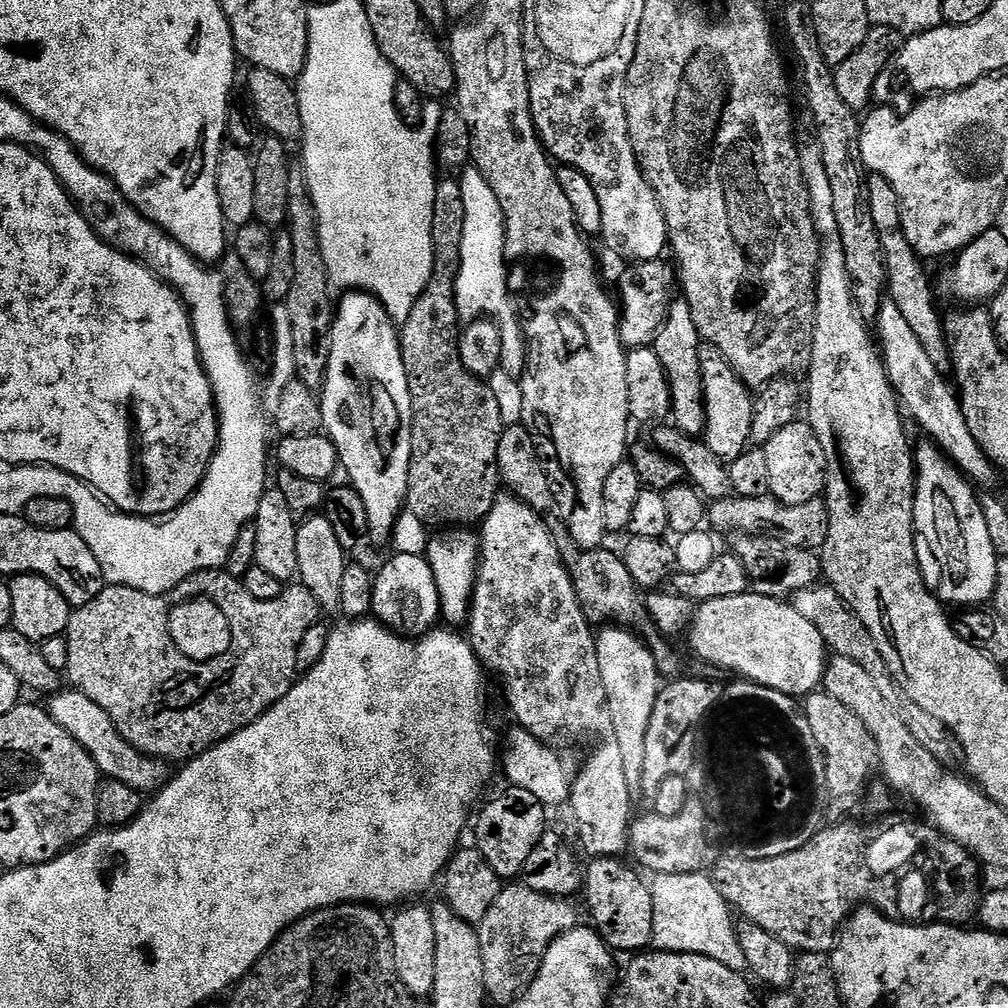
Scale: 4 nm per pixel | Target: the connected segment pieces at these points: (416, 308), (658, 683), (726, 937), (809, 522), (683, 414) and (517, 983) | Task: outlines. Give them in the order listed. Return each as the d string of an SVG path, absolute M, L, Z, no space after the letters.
M441 179L436 186L434 214L432 215L432 273L422 290L422 294L414 302L410 314L402 321L398 328L400 353L402 354L402 362L406 366L408 389L410 390L410 398L412 399L412 449L410 450L410 474L408 475L406 508L407 511L417 515L421 522L427 526L433 526L433 524L442 524L438 526L479 525L490 514L490 510L496 505L496 497L501 495L502 492L502 481L500 479L500 471L498 470L498 442L502 438L505 429L505 425L502 422L502 413L498 408L498 401L494 398L494 393L488 383L481 379L481 377L470 374L470 370L466 370L466 366L462 366L462 358L460 357L460 334L462 328L460 325L460 315L456 309L455 280L459 272L462 230L463 206L459 179Z
M608 626L597 635L598 667L602 669L602 686L606 686L606 702L614 726L614 739L622 754L622 770L626 770L626 782L634 790L642 782L642 762L646 758L646 726L650 726L650 714L654 714L654 702L662 687L662 677L650 654L648 645L635 631L623 626Z
M657 873L652 880L649 885L651 901L654 904L652 944L657 951L702 954L703 957L713 958L714 961L722 963L735 972L744 972L747 969L745 955L741 943L738 942L737 925L732 920L733 911L722 898L721 892L717 890L716 884L709 875Z
M733 494L711 501L706 508L706 520L709 525L713 524L711 527L717 533L732 532L742 536L784 540L786 546L798 546L811 552L823 549L830 530L828 506L823 499L802 502L802 506L786 506L770 494L762 498L742 498Z
M683 298L673 299L672 304L668 307L668 316L665 317L664 324L661 325L656 335L654 347L658 354L658 362L662 362L670 386L670 398L672 399L671 423L679 432L685 432L687 436L697 438L703 437L706 424L702 372L698 362L701 343L687 300Z
M512 882L501 887L494 906L486 910L486 918L478 926L484 990L489 1001L496 1004L515 1005L520 993L532 983L540 969L540 959L546 950L564 932L577 927L576 912L567 899L551 894L543 896L530 890L523 882Z

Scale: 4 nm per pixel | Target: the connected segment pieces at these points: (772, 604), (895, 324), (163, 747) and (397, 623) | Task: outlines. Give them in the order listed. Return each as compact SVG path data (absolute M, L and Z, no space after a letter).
M751 590L734 598L714 598L699 605L693 611L690 627L686 632L687 638L696 651L697 661L712 664L718 670L724 671L725 668L728 672L737 672L738 675L745 676L745 681L761 684L795 698L803 698L823 685L824 670L830 659L822 634L818 634L818 629L807 618L802 618L798 610L794 610L791 602L760 596Z
M891 302L881 303L874 323L874 332L882 349L884 370L888 373L892 391L903 411L907 415L909 412L916 419L917 426L929 436L925 437L939 448L977 489L995 489L992 487L996 484L998 469L984 453L982 446L974 442L974 434L970 434L970 426L966 426L966 418L960 409L960 398L955 387L949 381L947 384L944 381L947 380L945 373L938 371L934 362L930 362L926 350L914 335L914 329L906 323L906 317L898 311L898 306Z
M227 570L196 572L190 578L183 580L177 588L165 592L163 596L150 596L147 592L140 592L137 588L127 588L121 584L105 586L98 594L98 598L94 598L94 602L75 609L70 618L66 633L70 646L70 666L66 673L66 680L67 683L68 680L72 683L69 685L75 691L86 694L90 702L100 706L110 716L120 737L132 748L165 762L171 762L171 760L187 762L210 750L214 745L221 744L238 730L250 726L263 712L269 712L278 701L289 699L292 686L298 679L296 671L298 646L306 630L310 630L310 626L314 626L321 619L320 615L322 615L322 609L317 604L314 594L310 594L310 590L306 590L303 586L285 587L284 592L278 594L278 598L270 602L258 602L258 598L250 598L250 594L246 594L243 583L237 577L230 575Z
M396 552L374 576L374 602L371 615L399 636L419 638L433 631L441 619L440 598L435 574L423 554Z

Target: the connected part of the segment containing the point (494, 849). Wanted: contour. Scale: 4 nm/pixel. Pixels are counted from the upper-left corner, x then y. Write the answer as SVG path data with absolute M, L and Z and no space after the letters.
M511 786L505 787L505 789L505 792L497 800L492 800L484 809L482 809L483 807L479 809L479 812L481 811L480 817L477 820L475 817L474 820L474 828L476 824L476 840L474 840L474 844L475 847L480 849L482 858L486 858L486 862L490 862L494 874L498 874L502 878L516 878L523 873L526 858L530 858L534 846L538 846L538 842L543 838L549 824L548 816L544 813L547 812L546 805L538 802L538 798L534 798L534 794L529 794L526 790Z

